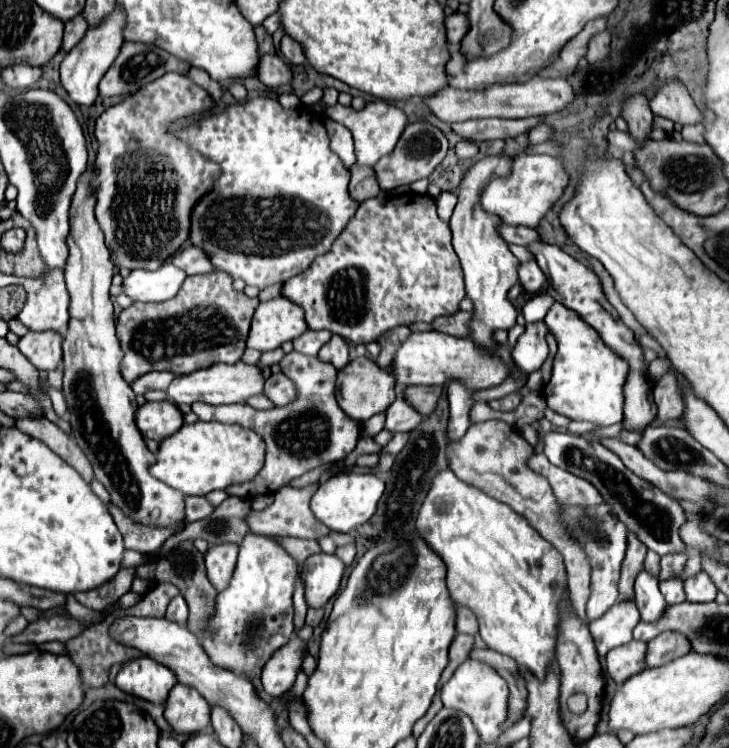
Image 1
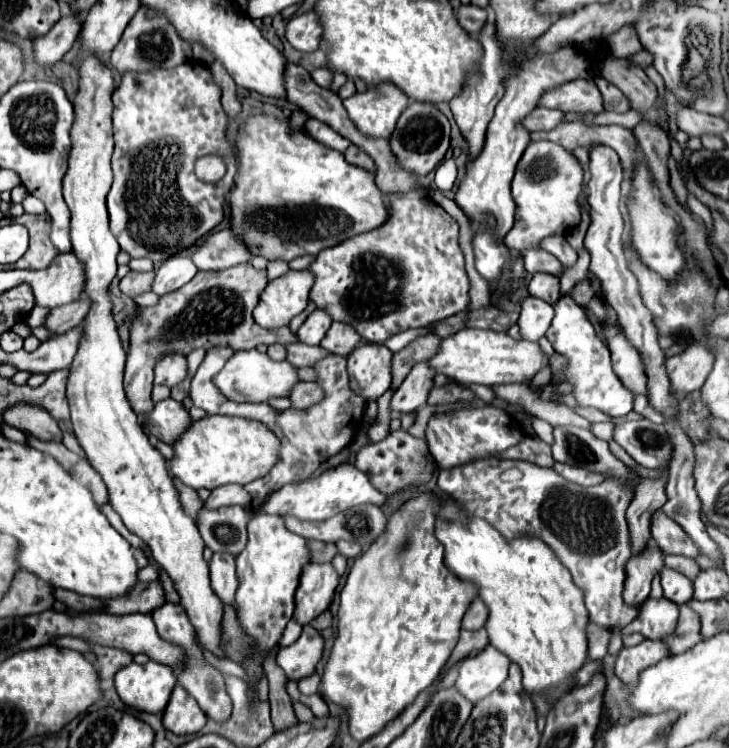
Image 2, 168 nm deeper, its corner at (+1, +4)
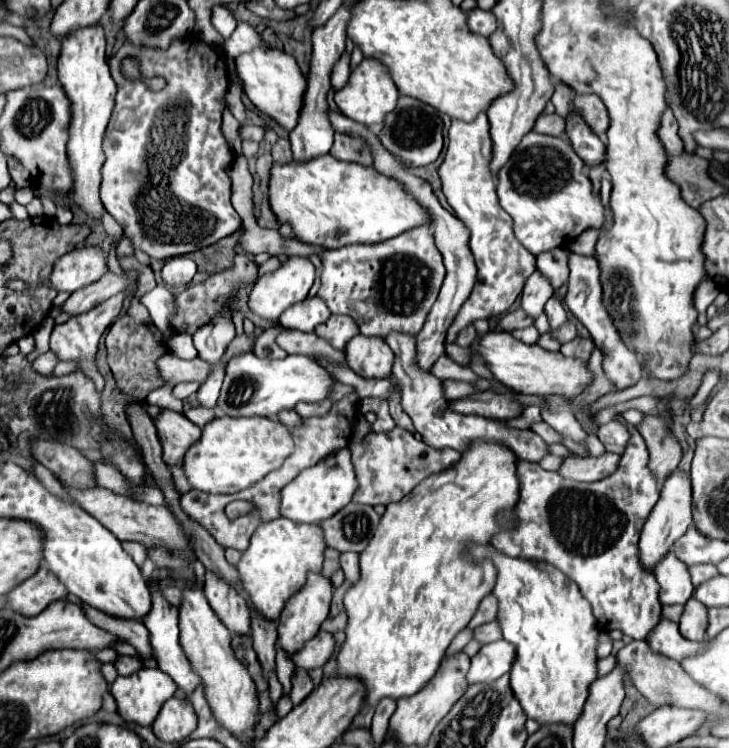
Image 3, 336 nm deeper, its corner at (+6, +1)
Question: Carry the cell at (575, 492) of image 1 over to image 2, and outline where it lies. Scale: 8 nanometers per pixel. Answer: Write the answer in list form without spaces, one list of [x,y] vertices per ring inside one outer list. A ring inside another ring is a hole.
[[[555,463],[551,469],[557,471],[561,477],[565,477],[567,481],[577,483],[577,485],[589,487],[589,485],[599,485],[599,483],[603,483],[603,477],[599,477],[599,473],[587,473],[587,469],[579,469],[579,467],[573,467],[573,465]]]

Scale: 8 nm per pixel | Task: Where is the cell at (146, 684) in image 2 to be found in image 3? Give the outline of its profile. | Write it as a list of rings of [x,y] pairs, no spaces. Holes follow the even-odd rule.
[[[142,668],[132,676],[118,676],[110,684],[110,694],[118,704],[118,714],[126,722],[150,726],[162,704],[176,694],[174,680],[158,668]]]

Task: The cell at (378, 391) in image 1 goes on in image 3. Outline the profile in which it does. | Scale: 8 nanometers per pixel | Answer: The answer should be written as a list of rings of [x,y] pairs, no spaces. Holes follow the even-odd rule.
[[[356,334],[346,344],[348,366],[366,378],[388,378],[394,364],[392,348],[380,336]]]

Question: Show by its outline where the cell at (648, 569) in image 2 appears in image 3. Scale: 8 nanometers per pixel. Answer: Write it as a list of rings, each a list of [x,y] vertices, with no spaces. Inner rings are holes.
[[[676,468],[672,472],[672,476],[666,478],[666,482],[662,482],[662,494],[660,500],[656,502],[654,510],[650,512],[644,528],[642,528],[642,536],[640,536],[640,560],[648,570],[654,570],[654,566],[658,564],[658,560],[662,560],[672,544],[684,536],[684,532],[688,530],[688,526],[692,524],[692,488],[690,488],[690,478],[684,470]]]

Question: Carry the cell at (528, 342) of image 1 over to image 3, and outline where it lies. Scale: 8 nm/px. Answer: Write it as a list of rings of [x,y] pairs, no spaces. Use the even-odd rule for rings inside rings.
[[[538,270],[526,280],[522,290],[522,310],[528,316],[538,318],[544,310],[546,300],[554,294],[554,288],[546,276],[542,276]]]

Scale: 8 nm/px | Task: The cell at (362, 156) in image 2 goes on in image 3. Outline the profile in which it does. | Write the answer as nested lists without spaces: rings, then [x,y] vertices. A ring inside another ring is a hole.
[[[342,132],[334,134],[334,144],[330,148],[330,154],[338,160],[356,162],[362,166],[372,166],[372,160],[374,160],[372,150],[366,140],[362,140],[360,136],[350,136]]]

